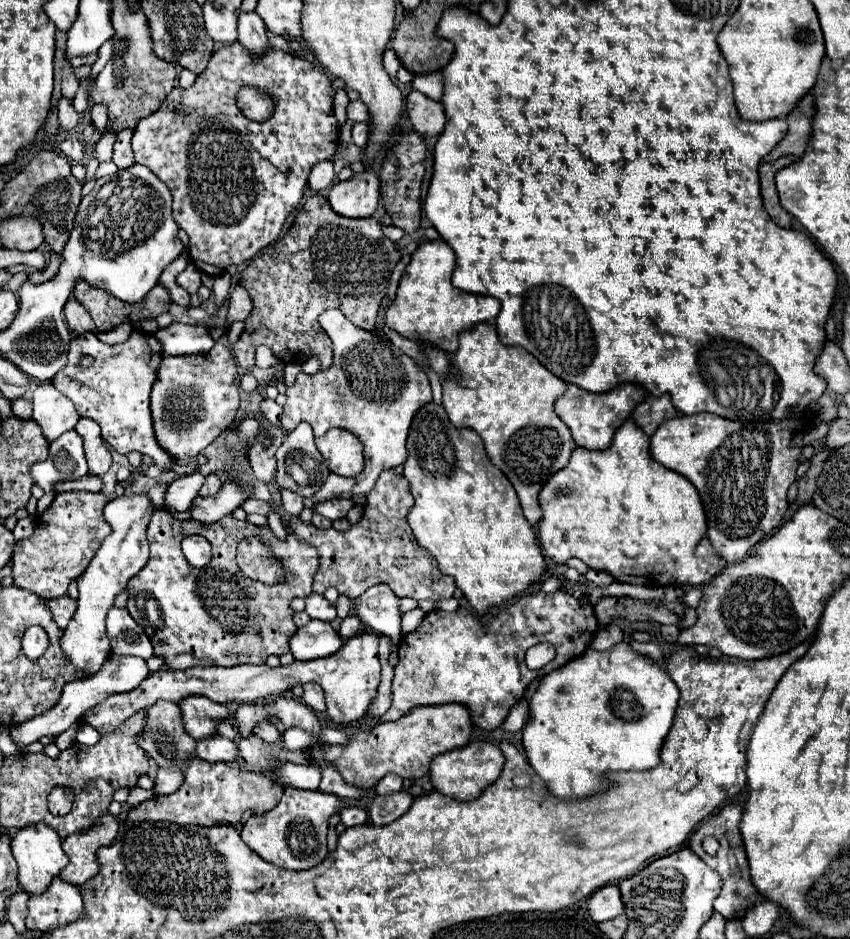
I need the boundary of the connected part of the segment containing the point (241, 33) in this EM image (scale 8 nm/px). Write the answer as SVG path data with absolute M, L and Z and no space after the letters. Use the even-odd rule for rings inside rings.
M240 13L238 17L238 43L244 45L254 57L262 57L270 49L266 25L256 13Z

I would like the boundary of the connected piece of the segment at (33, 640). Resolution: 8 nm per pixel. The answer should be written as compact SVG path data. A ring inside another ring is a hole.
M32 625L26 629L24 637L22 637L22 651L28 659L36 661L48 647L48 635L42 627L38 625Z

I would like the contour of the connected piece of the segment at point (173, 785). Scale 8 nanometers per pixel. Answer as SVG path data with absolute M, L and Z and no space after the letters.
M158 769L152 791L154 791L154 795L168 795L178 789L180 781L182 781L180 769Z

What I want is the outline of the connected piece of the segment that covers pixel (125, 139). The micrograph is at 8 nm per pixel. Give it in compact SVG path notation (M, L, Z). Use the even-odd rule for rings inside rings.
M124 129L118 133L118 139L114 143L114 157L112 161L116 163L118 169L124 169L124 167L130 167L134 165L134 155L132 155L132 147L130 147L130 137L132 137L132 131L130 129Z

